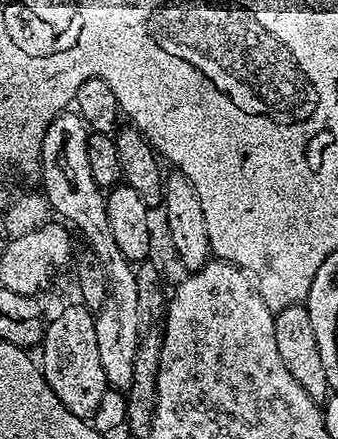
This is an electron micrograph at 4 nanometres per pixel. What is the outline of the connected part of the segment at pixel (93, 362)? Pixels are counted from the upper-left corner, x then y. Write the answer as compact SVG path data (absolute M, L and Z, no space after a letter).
M74 302L63 308L55 317L46 321L43 330L41 367L45 382L61 398L63 405L77 418L91 422L101 403L101 396L108 390L105 370L101 367L101 357L97 350L97 330L95 313Z

